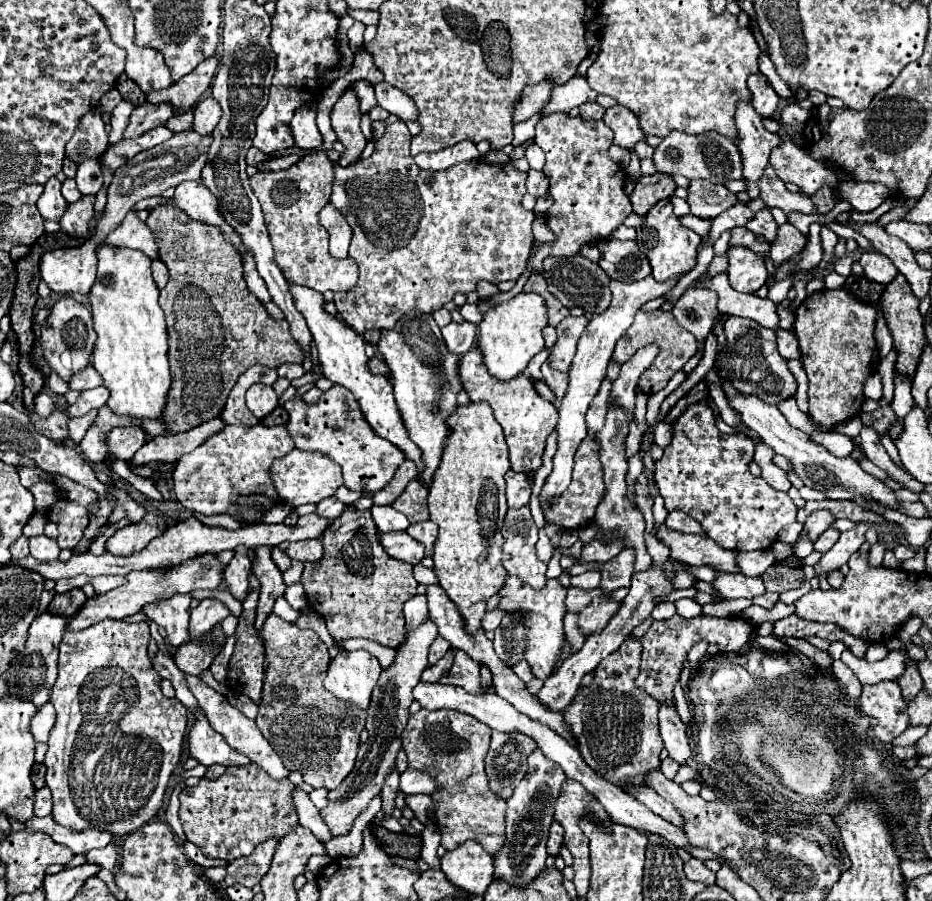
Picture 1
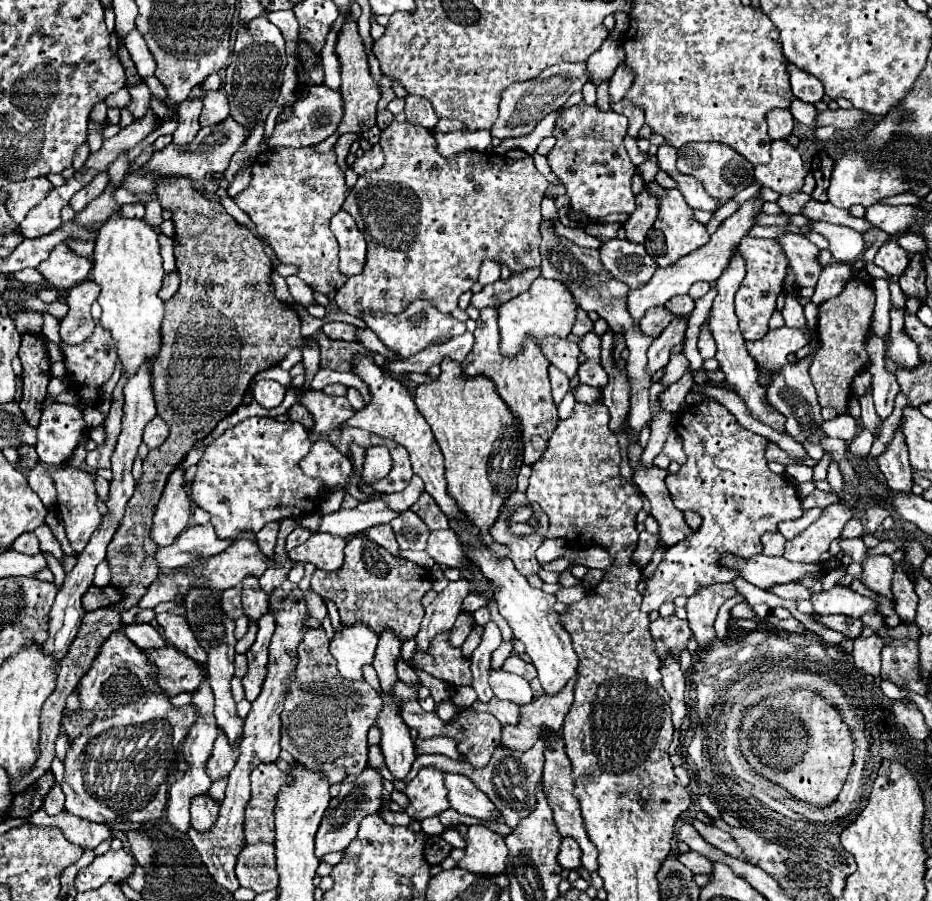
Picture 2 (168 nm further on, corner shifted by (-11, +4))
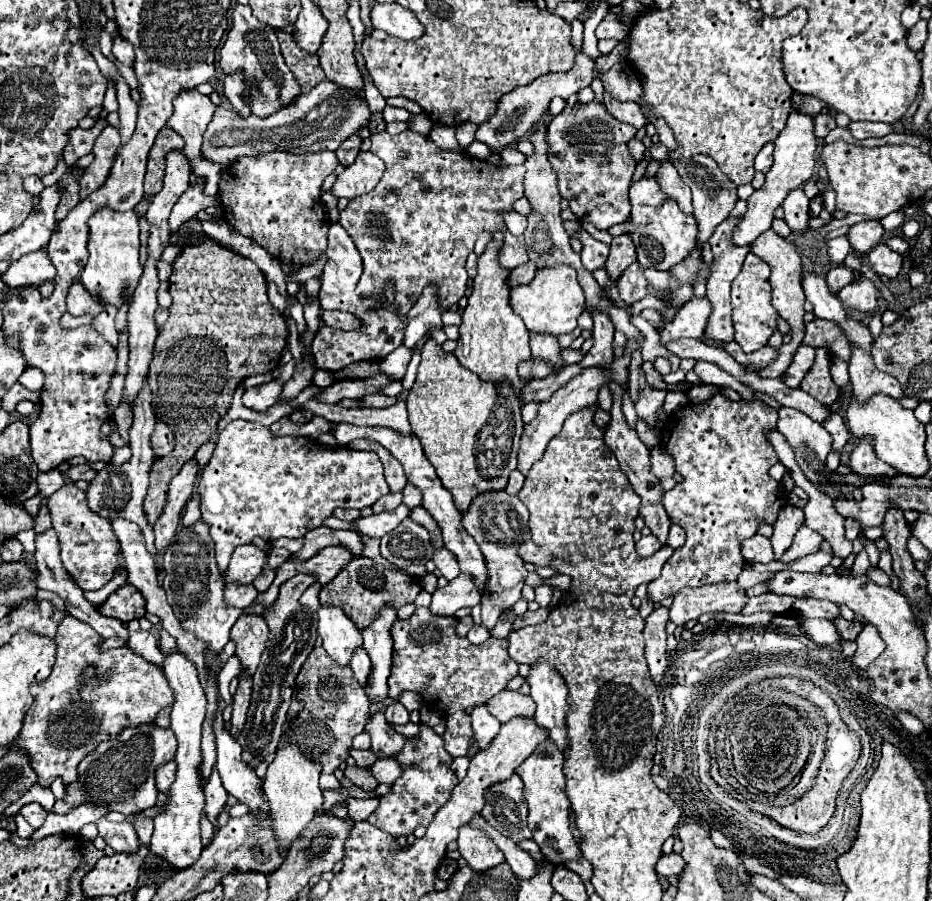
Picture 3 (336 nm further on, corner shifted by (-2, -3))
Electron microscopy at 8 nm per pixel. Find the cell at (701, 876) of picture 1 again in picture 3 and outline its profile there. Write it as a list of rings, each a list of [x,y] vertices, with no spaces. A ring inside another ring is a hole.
[[[663,854],[655,866],[655,872],[659,876],[679,876],[683,872],[683,858],[679,854]]]

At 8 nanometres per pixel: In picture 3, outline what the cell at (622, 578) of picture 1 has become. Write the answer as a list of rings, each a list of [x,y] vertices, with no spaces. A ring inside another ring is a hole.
[[[649,534],[649,536],[643,536],[637,544],[635,544],[635,548],[637,548],[637,552],[639,552],[639,556],[651,556],[651,554],[655,554],[659,548],[661,548],[663,544],[659,544],[659,540],[653,536],[653,534]]]

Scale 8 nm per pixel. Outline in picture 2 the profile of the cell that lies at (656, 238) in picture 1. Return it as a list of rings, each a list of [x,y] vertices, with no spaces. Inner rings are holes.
[[[650,183],[648,187],[652,187],[652,193],[658,195],[660,211],[658,211],[658,217],[656,217],[652,229],[646,235],[644,245],[660,267],[670,267],[678,259],[686,257],[690,251],[696,251],[698,247],[702,247],[710,239],[710,235],[708,235],[706,227],[694,219],[692,209],[684,201],[684,195],[680,193],[680,189],[662,189],[658,183]]]

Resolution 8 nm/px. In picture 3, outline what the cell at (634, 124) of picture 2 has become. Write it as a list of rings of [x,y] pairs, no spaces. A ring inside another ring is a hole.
[[[605,92],[605,100],[603,100],[603,104],[605,104],[607,110],[611,112],[611,116],[615,116],[619,122],[631,124],[631,126],[635,126],[637,130],[643,128],[643,126],[647,124],[647,118],[643,116],[643,112],[641,112],[641,108],[639,108],[637,104],[621,102],[621,100],[613,98],[613,96],[609,96],[607,92]]]

